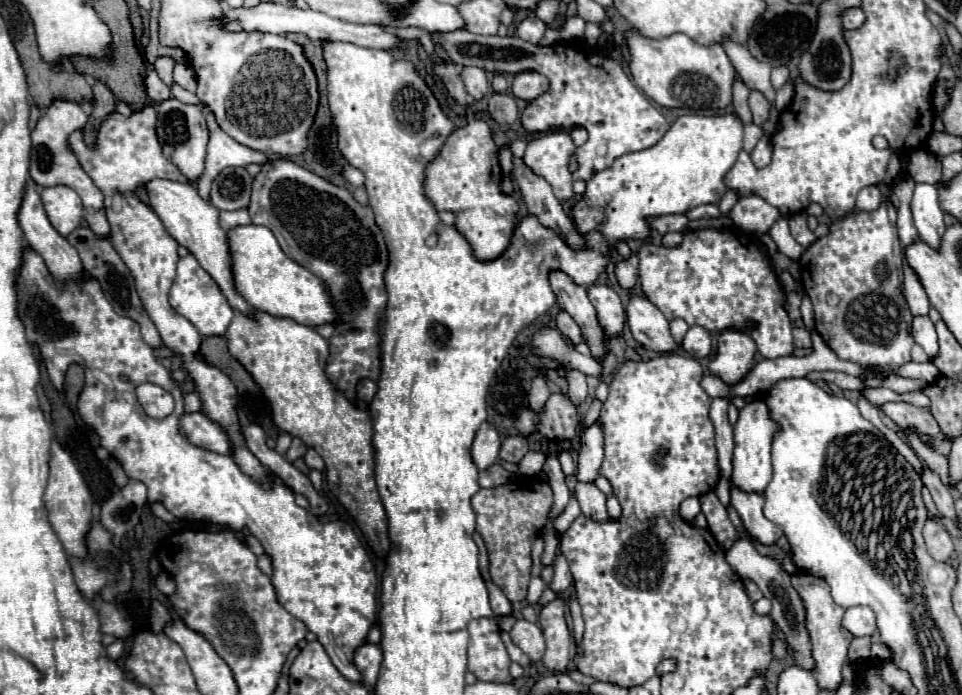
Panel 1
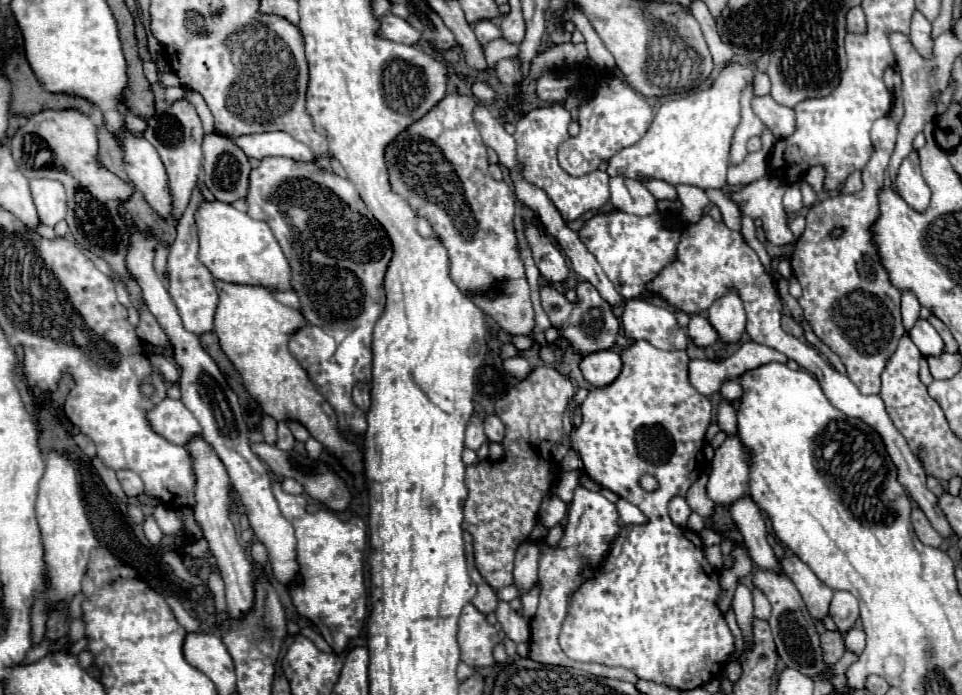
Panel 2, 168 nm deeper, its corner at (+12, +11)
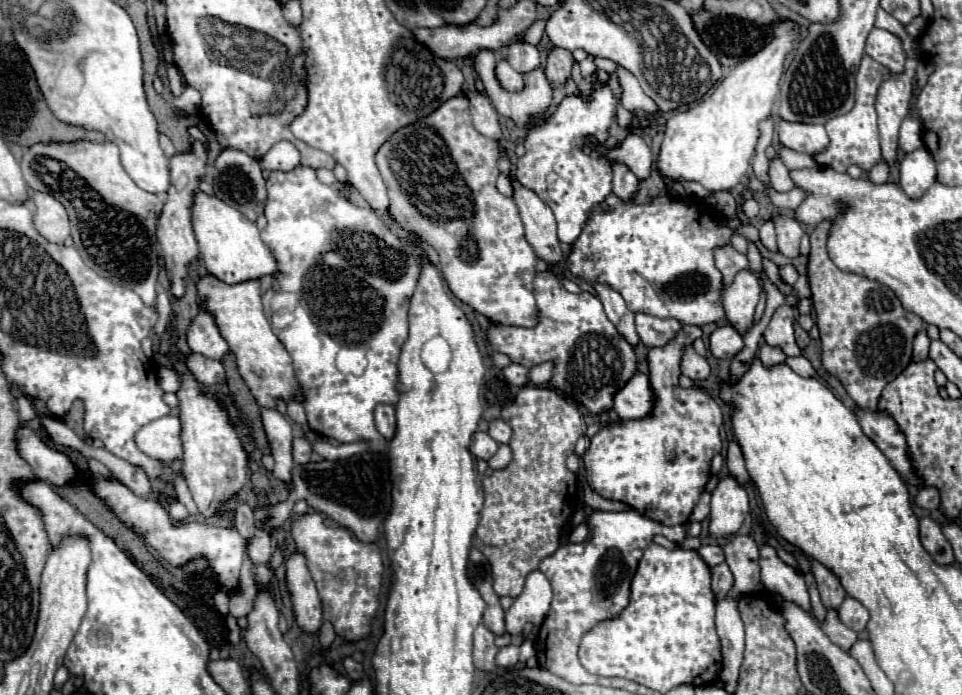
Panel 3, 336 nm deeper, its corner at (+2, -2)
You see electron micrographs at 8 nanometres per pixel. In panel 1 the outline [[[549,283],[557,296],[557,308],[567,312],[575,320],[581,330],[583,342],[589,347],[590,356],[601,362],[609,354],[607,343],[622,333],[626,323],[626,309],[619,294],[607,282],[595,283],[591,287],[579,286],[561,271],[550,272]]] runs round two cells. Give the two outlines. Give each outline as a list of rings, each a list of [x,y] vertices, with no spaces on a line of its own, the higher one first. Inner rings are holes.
[[[561,271],[550,272],[549,283],[557,296],[557,308],[575,320],[583,342],[589,347],[590,356],[601,362],[609,354],[607,343],[610,339],[599,323],[595,307],[589,301],[588,287],[574,284],[571,277]]]
[[[595,283],[588,287],[588,298],[597,311],[597,318],[605,328],[609,339],[620,335],[626,323],[626,309],[621,303],[619,294],[606,283]]]

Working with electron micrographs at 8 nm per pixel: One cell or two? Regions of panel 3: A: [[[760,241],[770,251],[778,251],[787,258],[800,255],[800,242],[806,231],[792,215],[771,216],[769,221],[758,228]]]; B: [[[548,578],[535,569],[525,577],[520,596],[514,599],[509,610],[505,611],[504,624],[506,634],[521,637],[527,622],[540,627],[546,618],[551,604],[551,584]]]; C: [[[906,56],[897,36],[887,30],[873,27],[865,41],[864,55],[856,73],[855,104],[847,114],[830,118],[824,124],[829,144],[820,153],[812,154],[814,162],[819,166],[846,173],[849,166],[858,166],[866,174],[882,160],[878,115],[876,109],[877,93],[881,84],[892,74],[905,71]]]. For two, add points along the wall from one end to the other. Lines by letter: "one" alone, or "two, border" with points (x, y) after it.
A: two, border (769, 220), (775, 233), (777, 250)
B: one
C: two, border (864, 53), (879, 61), (890, 72)

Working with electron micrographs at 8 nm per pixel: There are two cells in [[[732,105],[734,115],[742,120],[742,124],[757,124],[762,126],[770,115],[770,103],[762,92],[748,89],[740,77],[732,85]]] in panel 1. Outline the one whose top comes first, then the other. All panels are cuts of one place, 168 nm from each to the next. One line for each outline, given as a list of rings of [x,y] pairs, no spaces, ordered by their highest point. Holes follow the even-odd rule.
[[[737,76],[732,85],[732,105],[734,115],[737,115],[744,125],[752,124],[752,114],[748,103],[750,91],[742,79]]]
[[[752,89],[748,95],[752,123],[762,126],[770,115],[770,103],[759,90]]]

